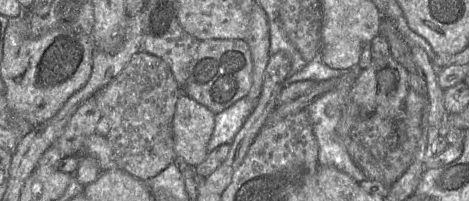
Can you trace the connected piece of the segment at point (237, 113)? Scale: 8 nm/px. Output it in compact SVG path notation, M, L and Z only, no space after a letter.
M245 96L226 110L215 114L215 126L208 142L207 151L211 152L220 145L230 145L233 138L250 116L257 100Z

